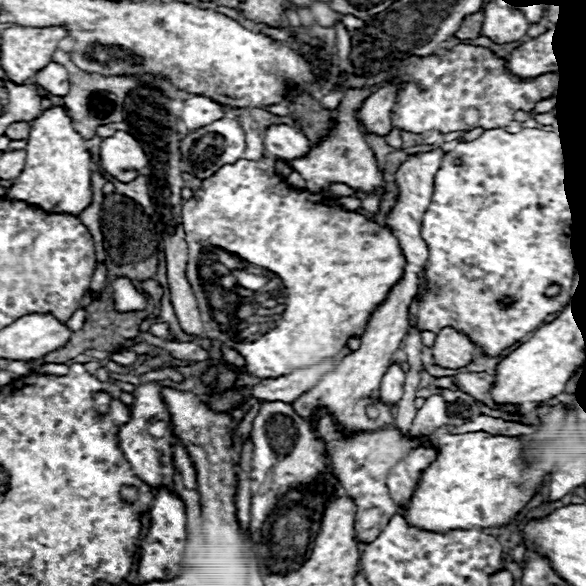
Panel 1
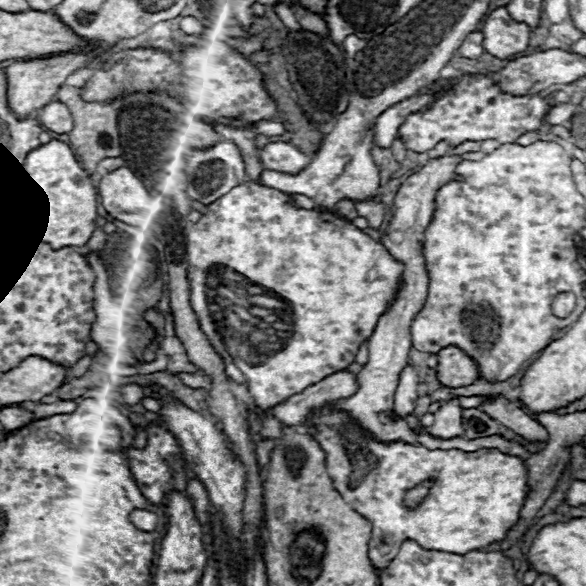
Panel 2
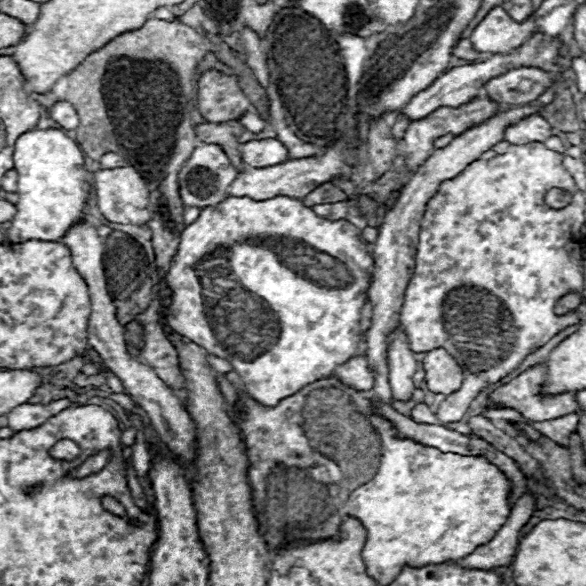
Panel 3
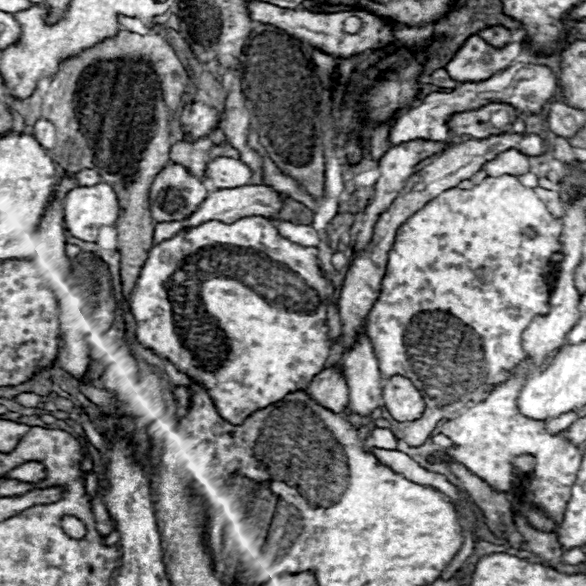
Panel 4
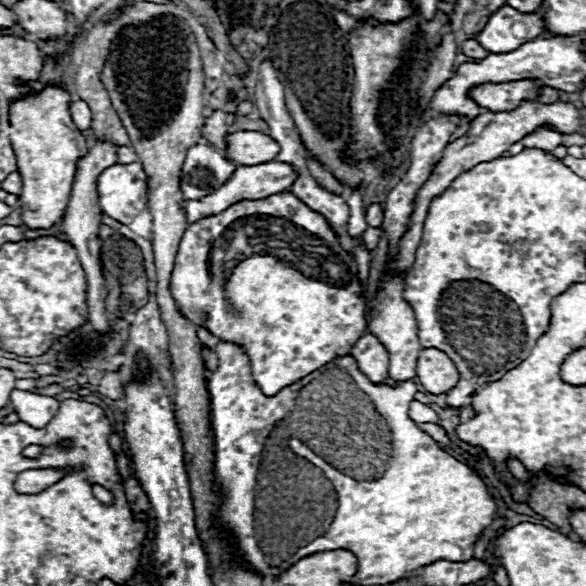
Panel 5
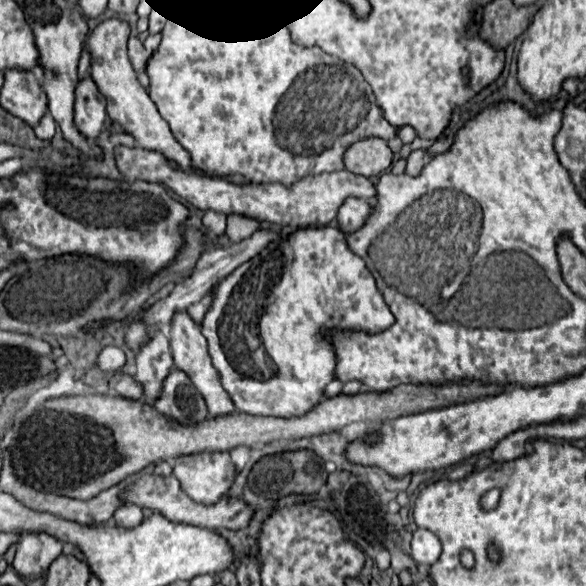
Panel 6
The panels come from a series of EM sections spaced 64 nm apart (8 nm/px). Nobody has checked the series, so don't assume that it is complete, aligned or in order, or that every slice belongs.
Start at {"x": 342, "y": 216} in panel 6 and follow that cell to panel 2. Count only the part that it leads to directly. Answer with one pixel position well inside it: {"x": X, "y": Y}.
{"x": 293, "y": 412}

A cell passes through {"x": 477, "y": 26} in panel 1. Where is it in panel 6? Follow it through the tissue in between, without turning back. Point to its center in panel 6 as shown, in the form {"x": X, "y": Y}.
{"x": 46, "y": 129}

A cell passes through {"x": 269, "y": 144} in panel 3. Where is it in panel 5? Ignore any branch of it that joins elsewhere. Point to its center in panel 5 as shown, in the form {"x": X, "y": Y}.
{"x": 246, "y": 147}

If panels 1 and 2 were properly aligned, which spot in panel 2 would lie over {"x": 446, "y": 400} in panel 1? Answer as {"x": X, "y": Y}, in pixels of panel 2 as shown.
{"x": 459, "y": 418}

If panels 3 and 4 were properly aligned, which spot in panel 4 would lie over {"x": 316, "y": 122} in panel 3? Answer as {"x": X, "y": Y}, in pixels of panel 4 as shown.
{"x": 291, "y": 146}

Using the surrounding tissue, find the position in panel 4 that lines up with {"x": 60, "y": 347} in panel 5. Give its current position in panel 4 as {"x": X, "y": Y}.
{"x": 27, "y": 375}

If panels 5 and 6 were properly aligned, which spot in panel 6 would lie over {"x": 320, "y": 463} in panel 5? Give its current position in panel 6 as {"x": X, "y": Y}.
{"x": 465, "y": 265}

